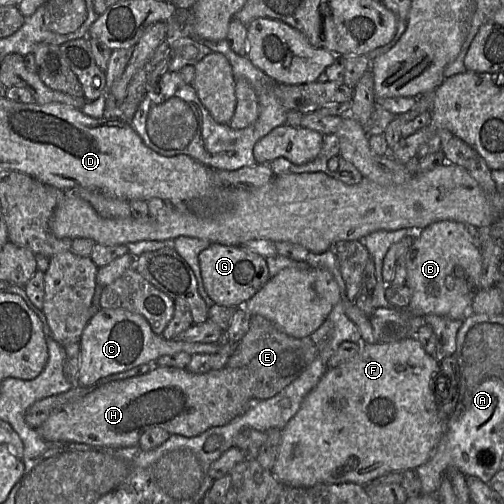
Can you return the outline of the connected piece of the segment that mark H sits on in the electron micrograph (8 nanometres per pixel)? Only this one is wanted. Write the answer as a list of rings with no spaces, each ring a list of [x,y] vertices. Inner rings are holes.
[[[154,365],[153,368],[141,375],[137,375],[131,378],[122,380],[116,380],[103,385],[100,385],[93,389],[91,392],[83,397],[68,402],[61,407],[53,410],[49,417],[41,426],[37,428],[37,431],[41,438],[50,443],[82,443],[91,446],[109,447],[109,448],[125,448],[139,445],[139,439],[143,433],[148,430],[159,428],[167,431],[169,435],[177,434],[185,437],[197,436],[209,428],[214,426],[223,426],[229,423],[235,417],[241,415],[253,402],[253,387],[254,387],[254,375],[247,368],[230,368],[228,366],[219,369],[212,370],[203,374],[193,374],[185,368],[167,367]]]

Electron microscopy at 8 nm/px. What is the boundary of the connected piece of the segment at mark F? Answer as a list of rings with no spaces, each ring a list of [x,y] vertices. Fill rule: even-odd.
[[[407,337],[392,342],[377,342],[374,344],[364,343],[357,355],[342,364],[328,368],[316,386],[304,397],[299,411],[292,417],[281,430],[281,440],[278,455],[271,471],[276,479],[284,486],[312,487],[316,484],[342,484],[354,483],[367,486],[373,480],[395,472],[415,470],[426,463],[446,432],[446,420],[441,411],[437,398],[434,396],[433,384],[436,377],[445,379],[440,373],[440,362],[428,354],[422,344],[415,337]]]

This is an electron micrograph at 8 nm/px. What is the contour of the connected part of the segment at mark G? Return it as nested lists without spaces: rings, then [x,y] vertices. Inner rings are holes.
[[[211,243],[200,252],[199,266],[206,293],[221,306],[244,306],[270,279],[266,259],[246,246]]]

